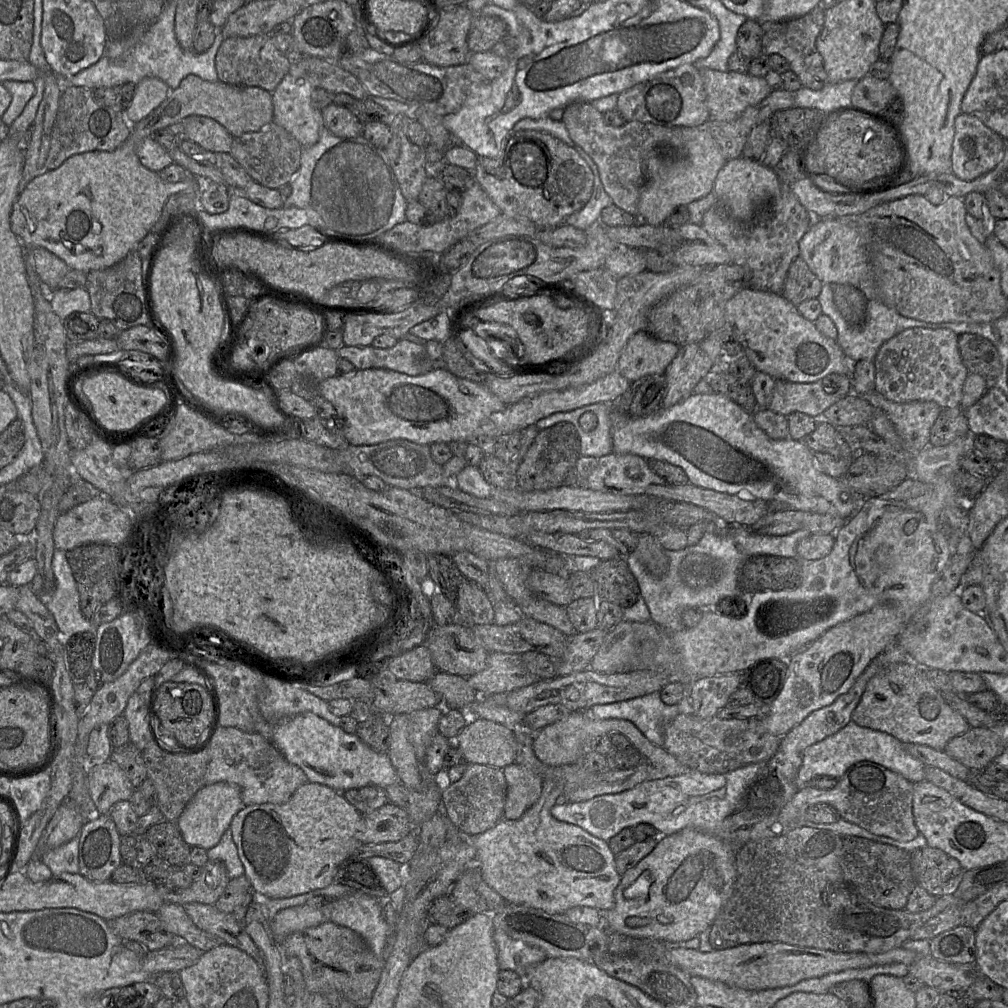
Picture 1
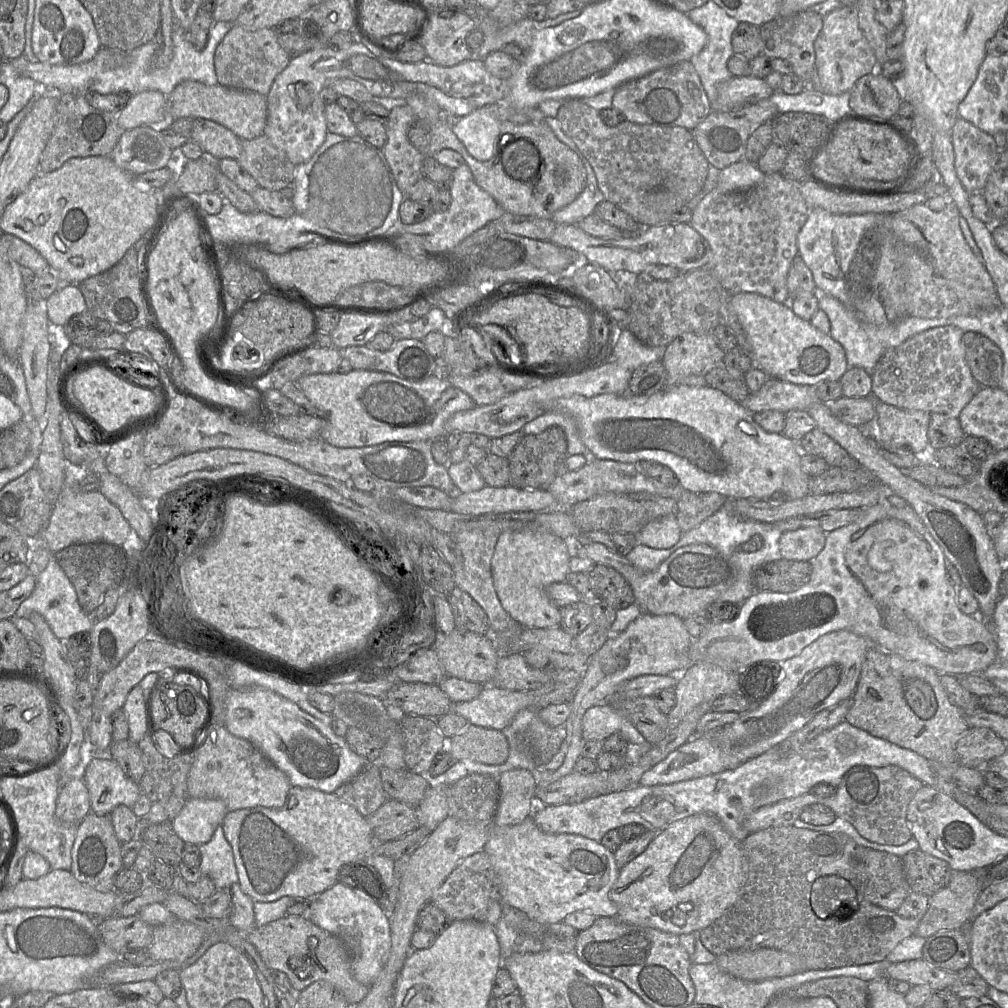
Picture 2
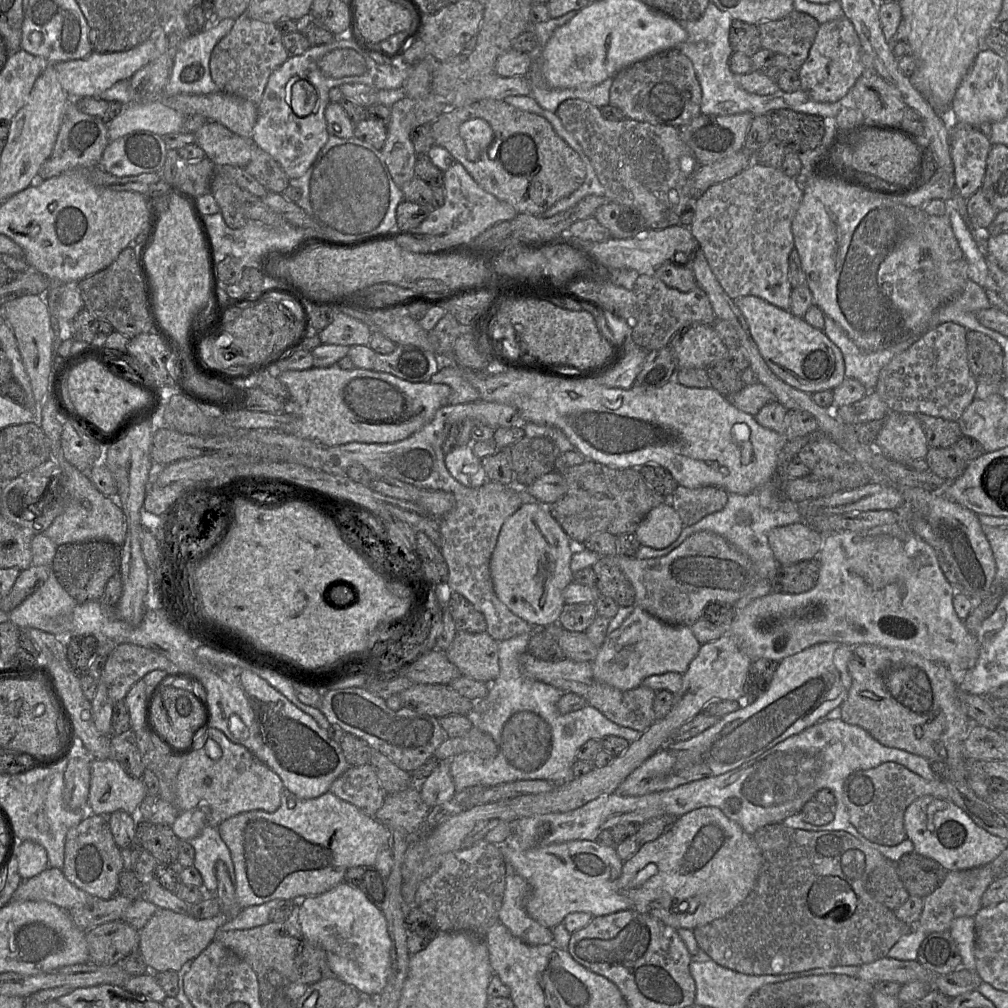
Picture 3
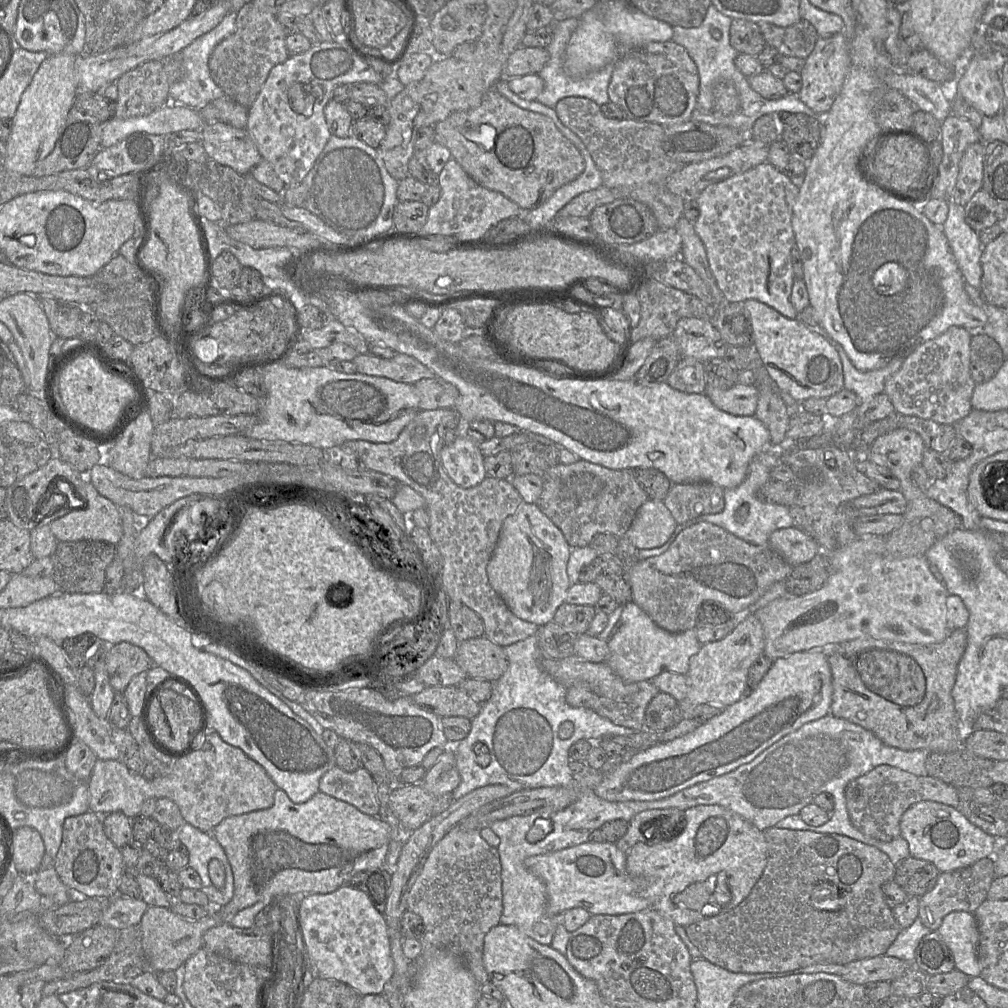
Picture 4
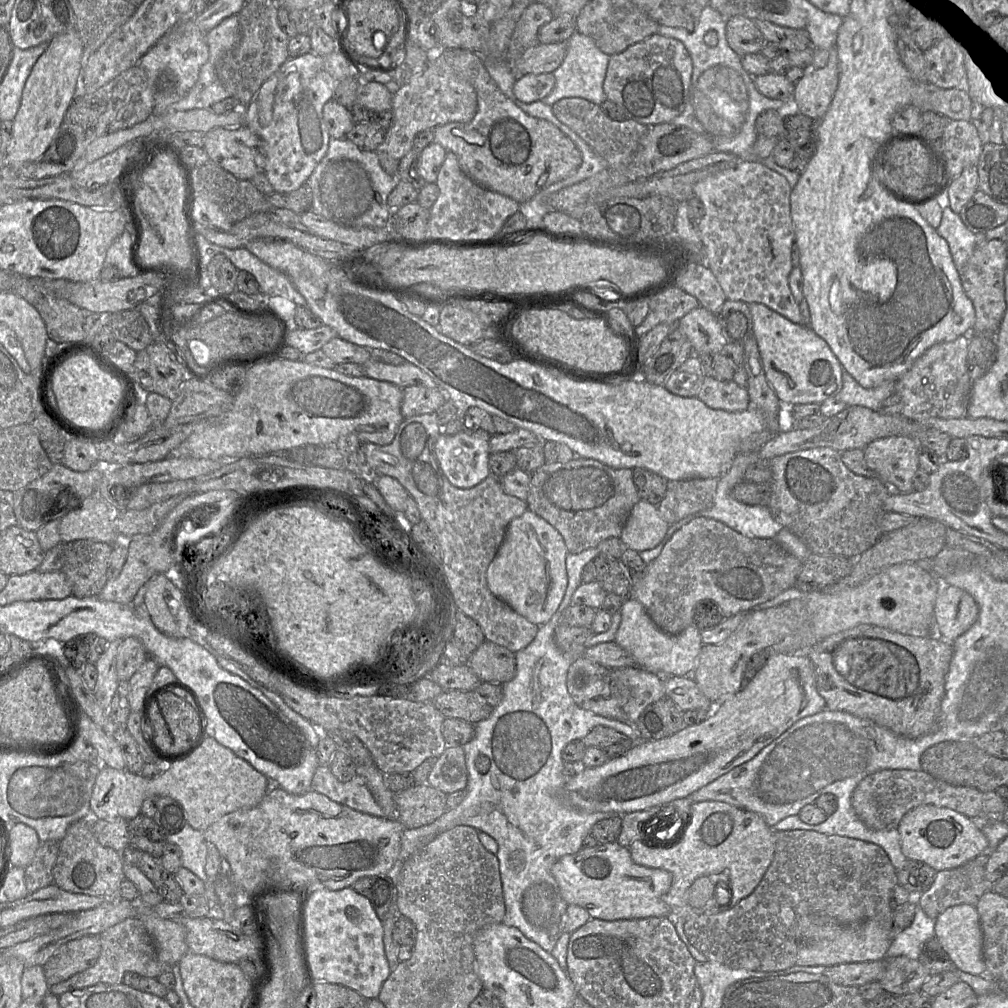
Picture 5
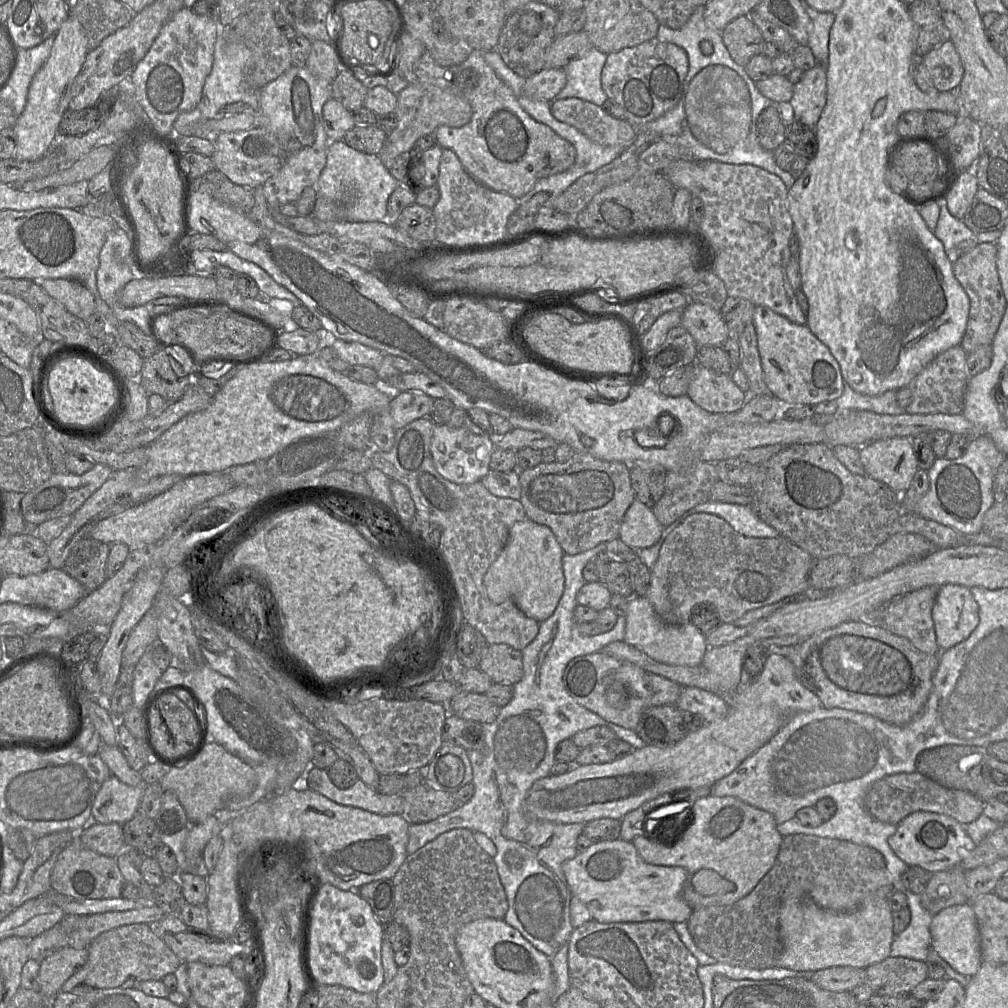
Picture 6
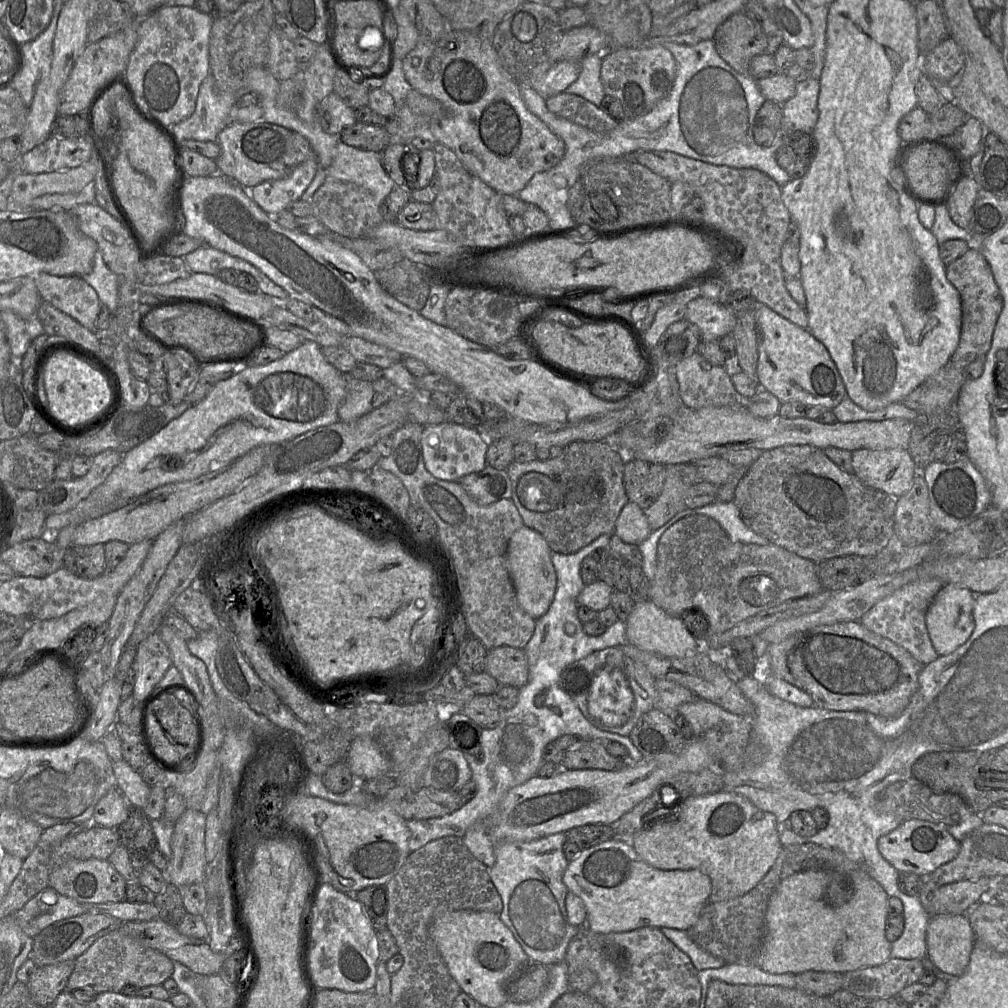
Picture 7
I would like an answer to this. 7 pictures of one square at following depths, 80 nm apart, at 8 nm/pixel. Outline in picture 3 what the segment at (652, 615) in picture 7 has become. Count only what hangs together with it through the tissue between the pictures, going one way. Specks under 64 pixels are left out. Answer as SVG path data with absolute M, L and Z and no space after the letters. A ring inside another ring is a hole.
M635 605L623 623L606 635L591 662L593 676L597 681L620 690L633 689L652 675L667 672L683 674L700 646L689 626L665 624Z

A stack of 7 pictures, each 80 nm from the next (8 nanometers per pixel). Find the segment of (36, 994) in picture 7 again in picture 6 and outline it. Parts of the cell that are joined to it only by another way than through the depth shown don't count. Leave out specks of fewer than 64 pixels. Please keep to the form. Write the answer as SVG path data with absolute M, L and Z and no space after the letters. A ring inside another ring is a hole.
M69 946L59 948L39 960L38 991L47 1000L52 1000L66 980L80 969L88 959L87 948Z

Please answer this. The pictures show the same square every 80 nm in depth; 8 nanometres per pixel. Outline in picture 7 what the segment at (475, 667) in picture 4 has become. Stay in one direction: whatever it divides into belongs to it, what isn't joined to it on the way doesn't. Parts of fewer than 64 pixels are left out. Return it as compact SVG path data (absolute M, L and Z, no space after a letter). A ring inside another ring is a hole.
M510 646L488 650L484 671L501 685L516 688L524 686L529 679L528 660L524 650Z

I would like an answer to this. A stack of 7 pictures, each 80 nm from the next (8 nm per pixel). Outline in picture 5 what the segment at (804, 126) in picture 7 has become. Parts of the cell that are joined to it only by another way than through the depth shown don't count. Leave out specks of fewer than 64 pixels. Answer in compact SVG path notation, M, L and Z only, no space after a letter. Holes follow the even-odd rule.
M835 47L815 49L811 65L794 88L799 113L820 121L827 112L839 82L838 55Z

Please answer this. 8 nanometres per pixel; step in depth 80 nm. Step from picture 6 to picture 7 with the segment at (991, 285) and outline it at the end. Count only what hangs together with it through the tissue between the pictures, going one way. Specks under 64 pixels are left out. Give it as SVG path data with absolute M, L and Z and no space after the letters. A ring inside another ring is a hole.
M970 247L962 256L947 265L946 277L959 292L962 306L960 339L950 362L956 368L964 370L989 351L996 322L1003 309L1003 297L979 247Z

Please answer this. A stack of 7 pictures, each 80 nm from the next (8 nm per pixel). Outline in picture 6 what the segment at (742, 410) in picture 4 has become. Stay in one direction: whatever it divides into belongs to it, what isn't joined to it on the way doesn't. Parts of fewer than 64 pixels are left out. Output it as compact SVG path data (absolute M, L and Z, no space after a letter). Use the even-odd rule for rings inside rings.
M696 362L686 395L711 413L736 412L748 399L730 375L714 372Z

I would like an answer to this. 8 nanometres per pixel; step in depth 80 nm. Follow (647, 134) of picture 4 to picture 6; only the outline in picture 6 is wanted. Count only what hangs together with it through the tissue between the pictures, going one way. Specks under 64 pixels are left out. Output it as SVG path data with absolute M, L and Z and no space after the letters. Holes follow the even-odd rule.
M571 97L550 102L552 115L603 145L629 147L636 138L638 129L627 120L609 115L602 107L580 98Z

